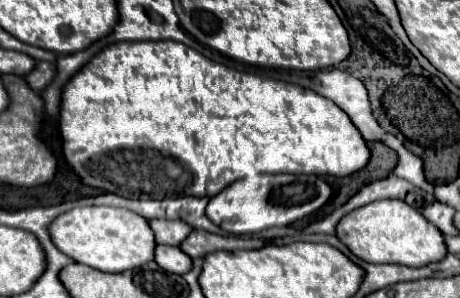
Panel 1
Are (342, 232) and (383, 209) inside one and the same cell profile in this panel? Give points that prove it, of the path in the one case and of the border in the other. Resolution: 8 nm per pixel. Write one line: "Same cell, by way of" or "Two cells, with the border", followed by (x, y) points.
Same cell, by way of (361, 224), (383, 212)

